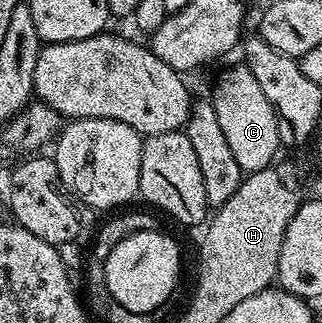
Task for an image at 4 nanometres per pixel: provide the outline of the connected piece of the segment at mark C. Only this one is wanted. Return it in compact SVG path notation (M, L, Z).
M245 64L234 66L219 76L210 103L216 110L216 120L231 147L232 156L245 173L259 172L275 161L275 154L282 144L278 116Z

